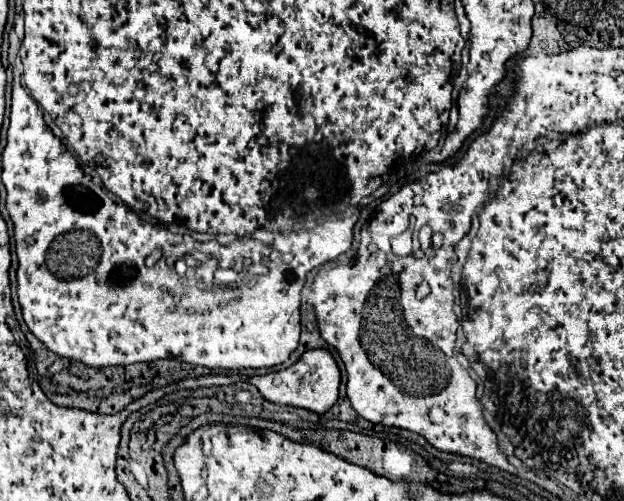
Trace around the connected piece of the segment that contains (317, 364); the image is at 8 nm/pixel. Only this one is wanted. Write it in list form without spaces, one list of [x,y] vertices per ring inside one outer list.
[[[312,349],[306,351],[294,365],[284,371],[268,373],[262,377],[248,377],[248,381],[262,393],[262,397],[276,405],[300,407],[314,413],[326,413],[338,399],[338,385],[340,385],[340,369],[334,357],[326,349]]]

